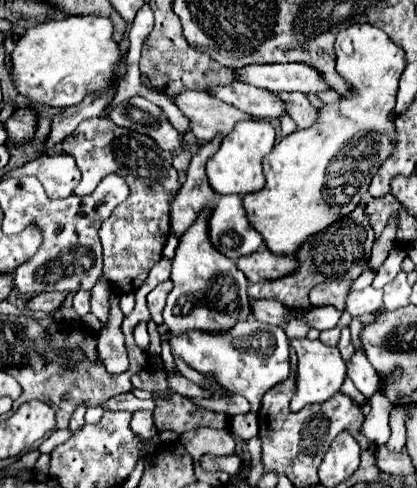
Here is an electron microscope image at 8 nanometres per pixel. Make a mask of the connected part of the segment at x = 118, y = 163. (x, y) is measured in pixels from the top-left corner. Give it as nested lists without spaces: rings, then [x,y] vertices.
[[[110,119],[82,121],[72,135],[62,141],[64,153],[76,159],[82,173],[76,195],[96,189],[108,175],[118,173],[130,185],[128,199],[120,204],[100,227],[100,243],[104,249],[104,279],[112,283],[118,293],[134,293],[156,261],[162,259],[164,243],[170,235],[170,207],[168,195],[178,191],[178,171],[172,165],[172,153],[162,151],[150,137],[114,125]]]

